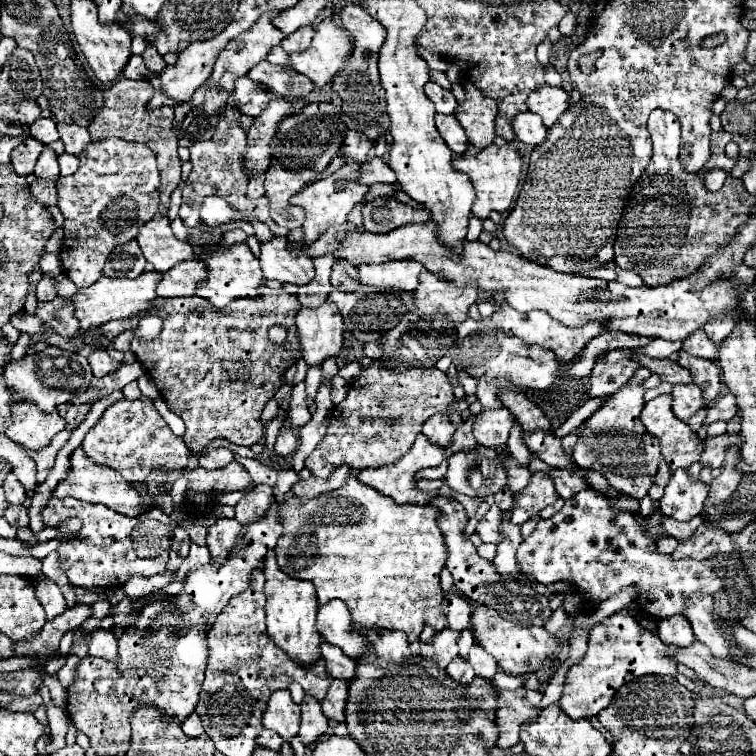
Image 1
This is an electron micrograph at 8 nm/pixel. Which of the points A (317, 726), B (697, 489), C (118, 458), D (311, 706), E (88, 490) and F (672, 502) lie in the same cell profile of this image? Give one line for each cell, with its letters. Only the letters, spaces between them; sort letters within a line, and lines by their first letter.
A D
B F
C
E

